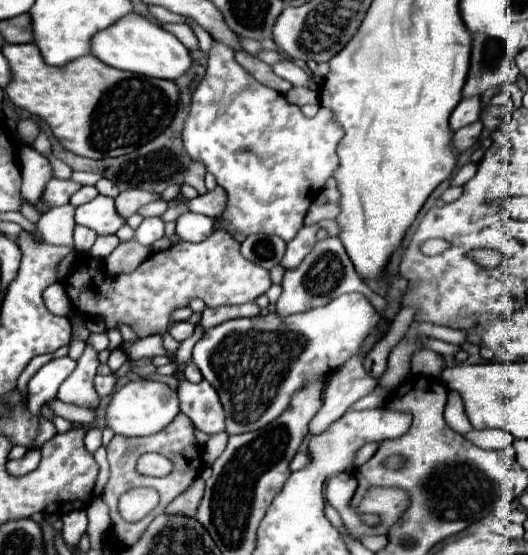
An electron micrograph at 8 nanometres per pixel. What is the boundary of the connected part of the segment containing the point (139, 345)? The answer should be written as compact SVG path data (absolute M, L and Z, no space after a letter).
M157 334L157 336L147 336L147 338L139 338L133 346L123 346L127 356L131 360L141 360L141 358L151 358L151 356L167 356L171 358L171 362L175 364L175 356L169 354L165 348L163 348L163 338Z

